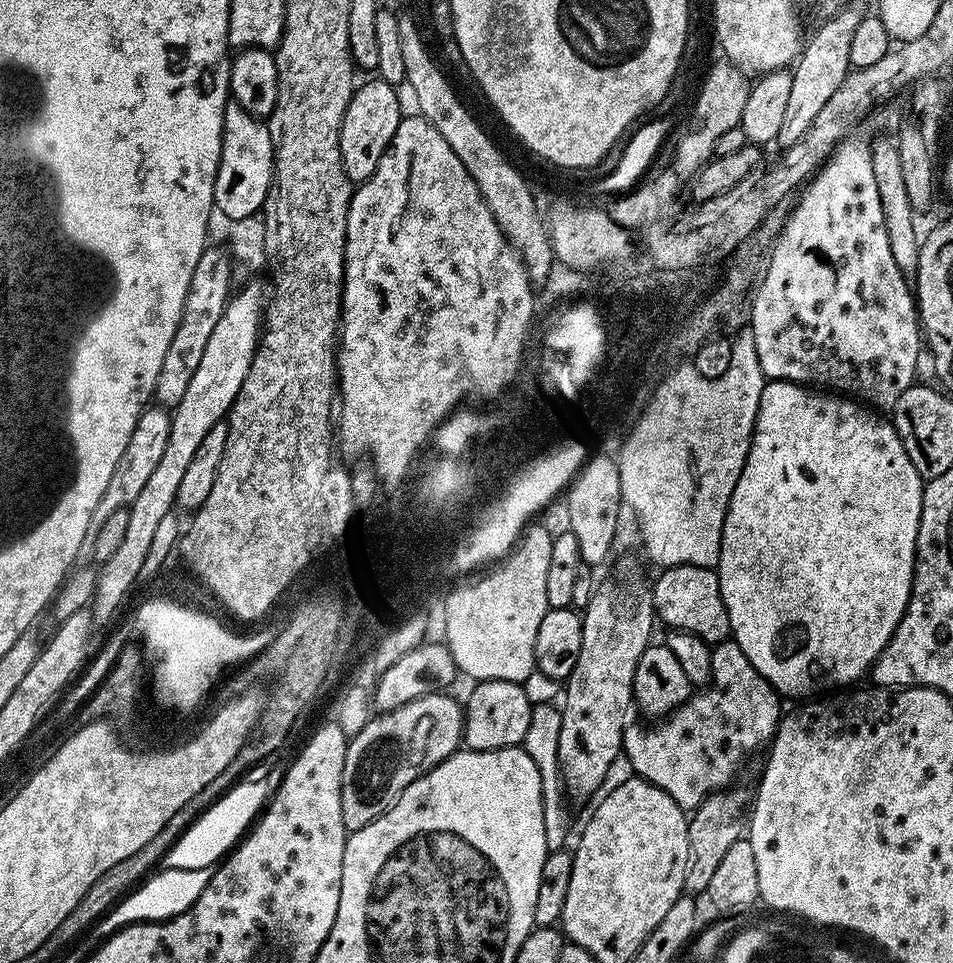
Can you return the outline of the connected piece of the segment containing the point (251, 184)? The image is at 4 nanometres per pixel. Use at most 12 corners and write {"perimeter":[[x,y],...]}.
{"perimeter":[[230,102],[214,208],[257,215],[272,181],[267,123]]}

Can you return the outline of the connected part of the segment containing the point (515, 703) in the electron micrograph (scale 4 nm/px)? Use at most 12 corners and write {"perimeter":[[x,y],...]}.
{"perimeter":[[481,680],[463,701],[462,744],[523,745],[533,701],[523,683]]}

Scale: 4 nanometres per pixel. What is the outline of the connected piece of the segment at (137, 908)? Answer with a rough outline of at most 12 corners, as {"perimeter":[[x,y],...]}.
{"perimeter":[[165,867],[92,925],[107,938],[182,914],[213,873]]}

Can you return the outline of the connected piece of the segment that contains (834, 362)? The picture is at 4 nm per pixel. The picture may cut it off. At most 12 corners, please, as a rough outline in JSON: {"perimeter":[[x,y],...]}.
{"perimeter":[[869,141],[803,185],[755,287],[768,380],[890,410],[922,325]]}

